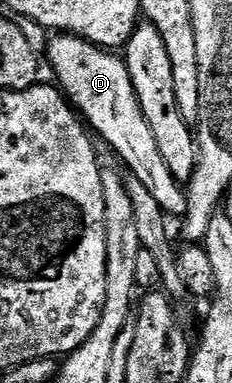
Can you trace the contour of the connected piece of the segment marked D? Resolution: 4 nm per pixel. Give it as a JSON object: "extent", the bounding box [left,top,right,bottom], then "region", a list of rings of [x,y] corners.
{"extent":[50,32,186,218],"region":[[[59,32],[51,37],[54,38],[50,41],[50,65],[54,68],[55,75],[58,76],[57,84],[70,104],[80,114],[83,122],[95,134],[98,132],[114,148],[115,155],[130,168],[129,176],[140,179],[140,183],[144,183],[144,188],[156,198],[156,203],[160,203],[163,211],[171,218],[181,218],[186,211],[186,189],[175,179],[172,171],[168,171],[168,163],[164,163],[160,155],[160,147],[156,147],[152,127],[148,127],[148,119],[144,119],[144,111],[132,87],[132,79],[125,60],[117,52],[107,51],[100,45],[85,41],[82,37],[75,37],[73,33]]]}

